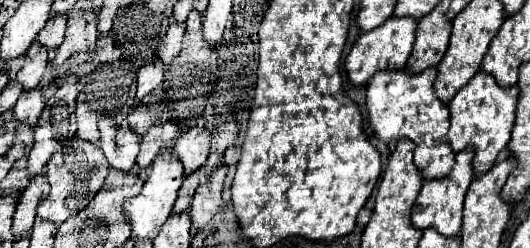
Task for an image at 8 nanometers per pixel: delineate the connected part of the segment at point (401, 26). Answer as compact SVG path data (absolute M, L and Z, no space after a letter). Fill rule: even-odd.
M389 16L381 26L363 32L357 42L353 44L351 52L345 58L345 70L349 74L351 84L367 84L369 78L377 70L387 70L387 68L403 68L407 64L407 58L413 50L415 42L415 30L417 30L417 20L415 18L399 18L399 16Z

